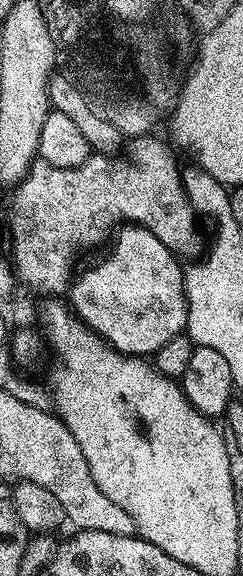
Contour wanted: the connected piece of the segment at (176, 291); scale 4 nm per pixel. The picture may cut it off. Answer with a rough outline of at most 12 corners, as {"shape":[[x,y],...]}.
{"shape":[[129,223],[68,304],[117,352],[182,336],[183,265]]}

